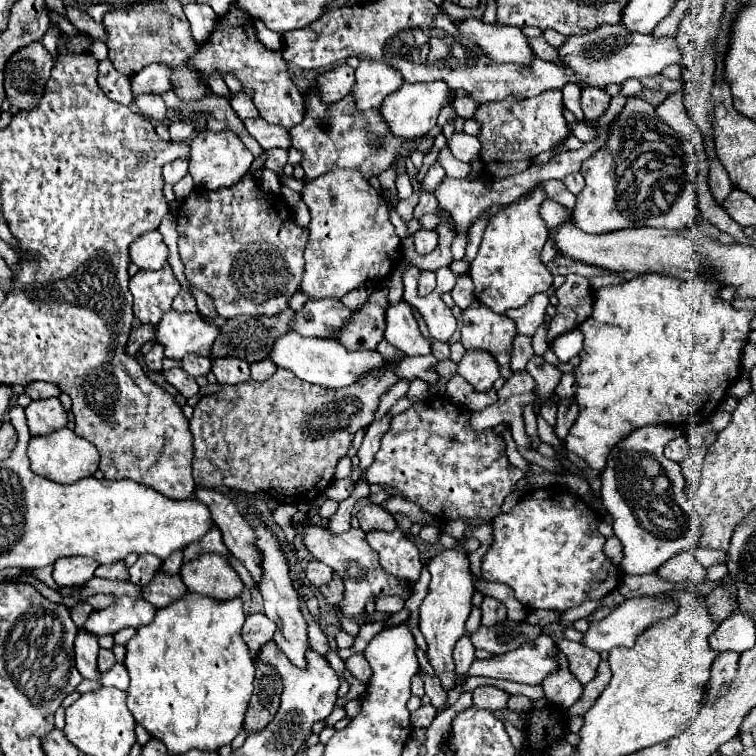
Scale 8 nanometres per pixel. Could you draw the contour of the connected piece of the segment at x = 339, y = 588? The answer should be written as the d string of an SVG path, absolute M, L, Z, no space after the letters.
M333 575L333 581L327 583L327 585L321 585L319 587L319 593L325 597L325 601L329 605L335 607L343 599L343 583L341 583L341 577L339 575Z

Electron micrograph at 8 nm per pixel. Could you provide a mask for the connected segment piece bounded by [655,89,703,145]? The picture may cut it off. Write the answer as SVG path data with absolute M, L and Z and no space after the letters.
M681 89L677 93L669 95L661 105L657 105L655 107L655 115L665 125L673 127L683 139L687 139L687 141L691 141L695 145L703 143L703 137L701 137L701 133L697 133L697 127L693 127L689 123L689 117L687 117L687 111L685 111L685 103L681 103Z

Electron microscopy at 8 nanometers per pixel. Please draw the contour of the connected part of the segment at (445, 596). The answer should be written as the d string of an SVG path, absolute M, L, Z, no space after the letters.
M463 547L445 549L437 553L433 559L429 559L427 569L431 573L431 585L429 585L429 595L423 599L419 607L419 627L427 641L429 663L435 667L437 677L449 691L455 683L453 647L457 639L465 635L465 621L471 613L471 597L473 597L475 585L473 585L473 577L469 571L467 551Z

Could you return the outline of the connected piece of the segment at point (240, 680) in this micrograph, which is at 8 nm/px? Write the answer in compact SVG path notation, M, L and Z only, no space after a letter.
M189 591L167 607L157 609L155 619L149 625L137 627L137 633L127 641L123 661L131 679L127 689L127 707L137 723L167 745L171 755L191 749L219 751L239 735L255 677L253 659L241 639L243 621L245 613L239 597L217 601Z

